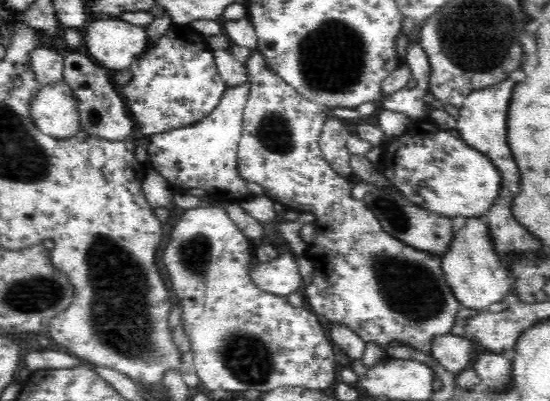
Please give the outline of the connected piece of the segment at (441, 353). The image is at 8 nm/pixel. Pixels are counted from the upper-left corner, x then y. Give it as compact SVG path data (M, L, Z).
M448 333L438 335L434 339L431 355L448 372L457 374L468 368L470 358L472 358L472 350L474 350L474 341L470 340L466 335L460 337Z

